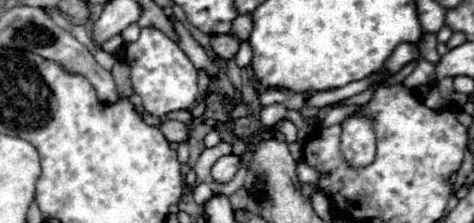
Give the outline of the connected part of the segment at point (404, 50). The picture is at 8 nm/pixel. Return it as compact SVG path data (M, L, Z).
M399 44L397 48L395 48L395 52L391 54L391 58L385 62L385 68L391 72L391 74L395 74L395 72L399 72L407 62L411 62L411 60L415 60L419 54L417 54L417 46L415 44Z

